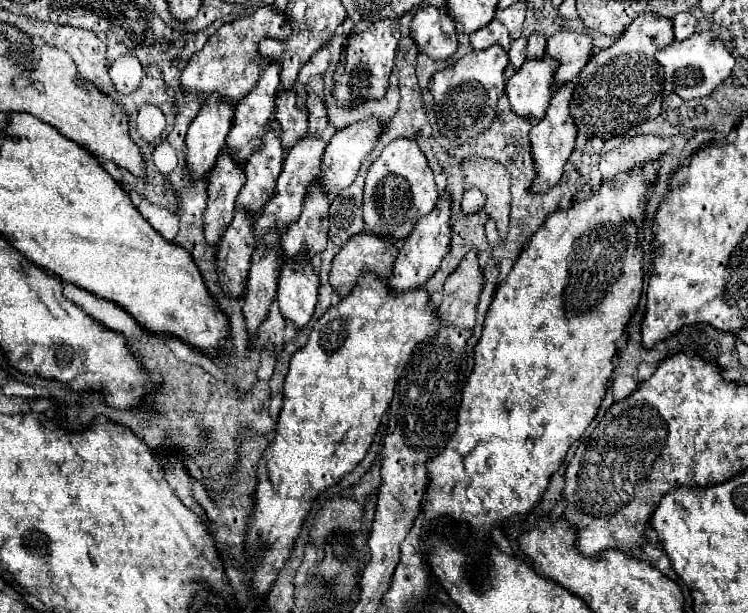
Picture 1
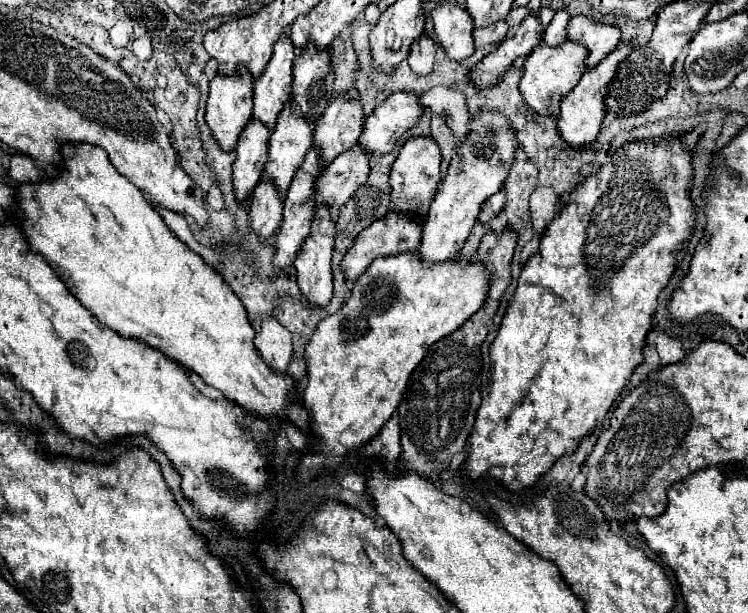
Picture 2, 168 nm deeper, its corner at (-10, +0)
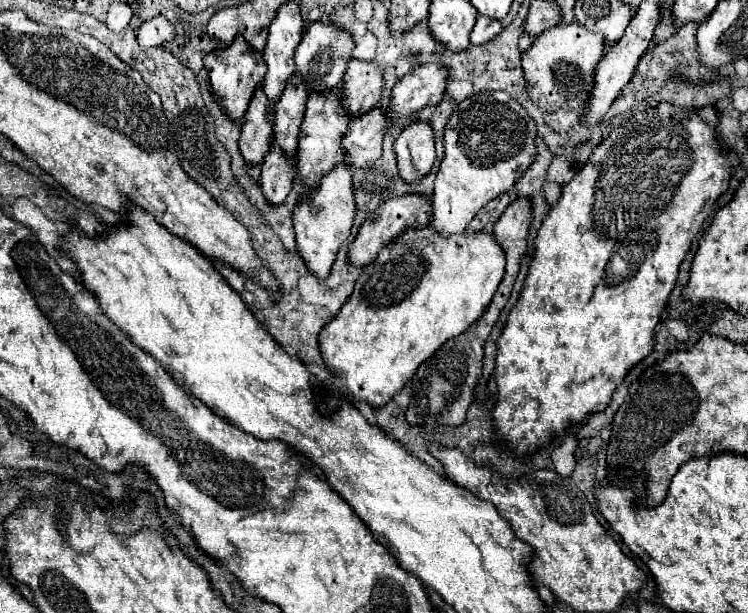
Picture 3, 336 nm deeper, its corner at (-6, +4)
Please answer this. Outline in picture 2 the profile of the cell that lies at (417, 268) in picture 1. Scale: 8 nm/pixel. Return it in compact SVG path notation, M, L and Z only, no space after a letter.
M481 112L479 116L469 120L467 128L469 128L467 140L463 144L457 144L453 160L449 164L449 172L439 182L439 190L423 222L419 256L421 262L427 266L449 262L461 252L473 224L477 222L481 204L503 186L507 178L507 170L515 158L515 146L517 146L515 132L511 130L507 118L501 116L499 112L493 114Z

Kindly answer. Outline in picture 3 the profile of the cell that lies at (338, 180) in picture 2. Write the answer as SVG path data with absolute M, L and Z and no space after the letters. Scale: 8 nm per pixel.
M373 108L355 118L349 126L343 146L347 150L347 164L353 168L367 166L383 152L383 136L387 132L387 114L383 108Z

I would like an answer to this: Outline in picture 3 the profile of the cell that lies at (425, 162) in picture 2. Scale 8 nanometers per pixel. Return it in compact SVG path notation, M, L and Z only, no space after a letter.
M415 120L395 140L399 174L405 182L421 180L435 164L433 128L429 122Z

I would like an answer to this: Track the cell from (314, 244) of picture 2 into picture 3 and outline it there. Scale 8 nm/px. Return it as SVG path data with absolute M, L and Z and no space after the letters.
M343 162L335 166L327 176L323 176L319 188L311 192L311 196L301 194L299 202L295 204L293 226L297 234L297 250L305 260L309 272L319 280L325 280L329 276L339 246L349 236L349 230L355 220L355 194L353 194L351 178L353 178L351 166Z

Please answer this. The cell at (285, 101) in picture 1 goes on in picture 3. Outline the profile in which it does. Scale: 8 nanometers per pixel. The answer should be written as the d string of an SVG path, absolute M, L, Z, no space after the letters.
M313 22L305 28L303 32L303 40L295 50L295 64L301 76L307 78L309 86L317 86L311 90L325 90L325 88L335 88L343 82L343 74L347 68L347 62L353 58L353 36L335 26L335 24L325 24L325 22Z

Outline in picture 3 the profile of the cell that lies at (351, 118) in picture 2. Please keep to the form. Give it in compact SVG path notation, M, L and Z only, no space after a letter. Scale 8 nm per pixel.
M353 58L349 62L345 78L343 78L345 108L351 114L361 116L363 112L371 110L381 100L383 86L385 86L383 72L377 64Z

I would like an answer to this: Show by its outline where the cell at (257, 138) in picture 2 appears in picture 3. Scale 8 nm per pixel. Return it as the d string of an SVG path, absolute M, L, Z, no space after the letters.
M257 88L245 112L245 122L239 140L239 148L247 164L261 164L265 154L269 152L271 132L273 132L271 116L273 116L273 106L267 104L267 96L263 96L263 92L259 92Z

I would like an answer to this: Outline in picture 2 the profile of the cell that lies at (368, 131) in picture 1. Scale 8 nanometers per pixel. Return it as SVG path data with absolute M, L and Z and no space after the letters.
M395 92L385 98L367 118L359 136L363 152L383 156L391 152L397 138L413 128L423 114L423 106L411 92Z

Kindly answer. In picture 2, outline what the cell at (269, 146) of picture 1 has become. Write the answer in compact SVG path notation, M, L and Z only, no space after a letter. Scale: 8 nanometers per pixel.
M289 100L287 106L283 108L283 112L279 114L277 118L277 126L269 138L269 154L267 154L267 164L265 164L265 176L271 178L271 182L275 184L275 188L283 194L287 192L295 172L299 170L299 166L303 164L303 158L305 154L311 150L311 144L313 144L313 128L305 122L303 114L299 112L299 106Z

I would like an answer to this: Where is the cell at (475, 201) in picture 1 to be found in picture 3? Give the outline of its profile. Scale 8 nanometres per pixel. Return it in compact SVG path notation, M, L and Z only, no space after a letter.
M499 194L495 200L491 200L489 204L485 204L481 210L479 210L479 220L483 222L483 230L485 232L491 232L493 230L493 226L495 226L495 222L501 218L501 214L505 212L505 208L509 206L509 202L511 202L511 196L509 194Z

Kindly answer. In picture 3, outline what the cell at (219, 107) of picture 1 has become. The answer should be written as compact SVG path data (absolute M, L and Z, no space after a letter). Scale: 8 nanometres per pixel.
M235 36L235 40L229 46L217 48L211 54L205 56L205 68L209 70L209 78L211 78L211 90L215 94L215 98L219 100L221 108L227 112L227 116L231 116L233 120L241 120L249 100L255 92L255 88L259 86L259 80L263 80L267 66L263 64L263 56L261 52L255 52L245 40L243 36Z

